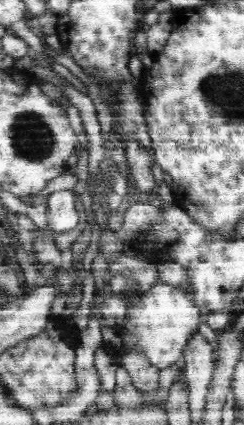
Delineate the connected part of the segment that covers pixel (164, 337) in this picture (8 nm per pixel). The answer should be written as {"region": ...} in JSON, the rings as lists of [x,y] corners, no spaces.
{"region":[[[160,280],[155,282],[148,293],[139,294],[139,300],[130,302],[126,310],[127,314],[123,321],[125,325],[116,329],[122,338],[122,360],[126,350],[140,349],[144,351],[144,357],[152,365],[159,369],[170,367],[182,359],[189,338],[198,333],[198,322],[200,322],[198,307],[184,291]]]}

